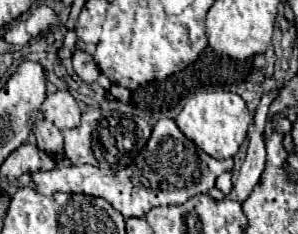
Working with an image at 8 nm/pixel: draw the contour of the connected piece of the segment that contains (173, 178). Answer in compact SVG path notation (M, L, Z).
M163 118L153 126L147 148L125 170L113 172L113 170L101 170L101 168L89 166L89 164L85 166L63 164L49 172L41 170L31 176L41 194L81 192L81 194L101 196L125 218L129 216L141 218L155 206L177 206L187 202L195 194L207 194L215 186L217 176L231 170L233 170L231 158L219 162L209 154L205 154L203 150L199 152L199 148L189 138L185 138L185 134L177 128L173 120Z

